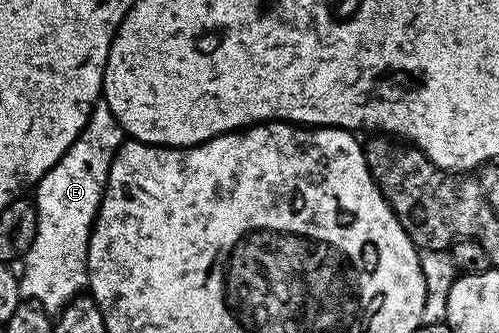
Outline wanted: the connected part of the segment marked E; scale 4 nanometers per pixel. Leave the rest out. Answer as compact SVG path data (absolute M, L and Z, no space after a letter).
M101 100L86 120L86 128L78 132L78 140L66 148L58 164L54 164L54 168L50 168L33 189L18 192L16 199L31 207L35 218L30 251L32 292L28 296L41 303L50 314L59 311L88 285L89 236L92 235L110 164L125 141L124 129L118 124L114 112L110 112L108 105Z

